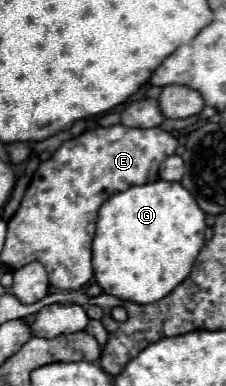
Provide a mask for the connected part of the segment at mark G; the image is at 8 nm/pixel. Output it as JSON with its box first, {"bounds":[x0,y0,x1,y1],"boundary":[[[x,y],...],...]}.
{"bounds":[93,181,205,305],"boundary":[[[155,181],[109,197],[97,219],[93,239],[95,281],[103,293],[139,305],[155,303],[183,283],[205,245],[205,213],[181,185]]]}

